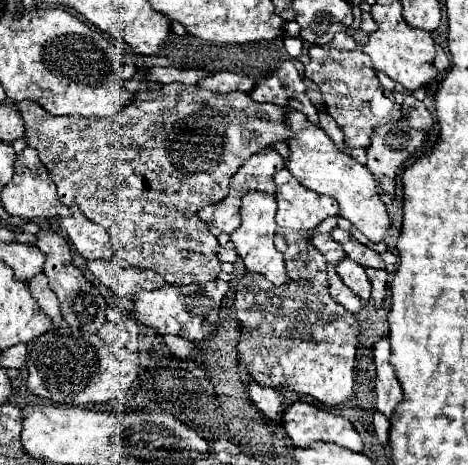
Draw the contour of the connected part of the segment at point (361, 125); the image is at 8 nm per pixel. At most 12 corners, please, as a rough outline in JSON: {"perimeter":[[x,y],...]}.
{"perimeter":[[351,33],[310,46],[318,84],[346,150],[402,118]]}

